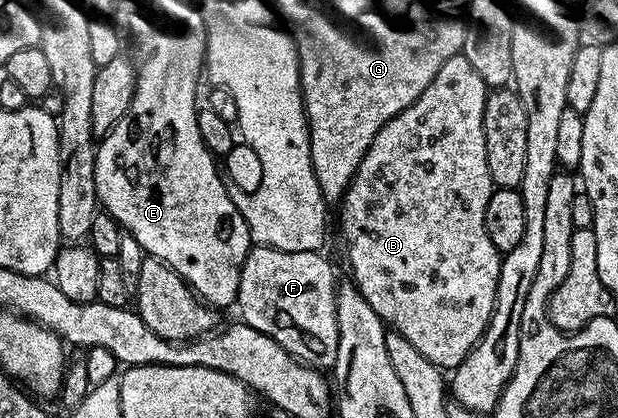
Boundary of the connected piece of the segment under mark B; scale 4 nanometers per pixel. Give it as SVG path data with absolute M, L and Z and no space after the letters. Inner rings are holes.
M464 54L451 56L439 72L435 72L435 80L420 94L406 110L399 112L371 140L371 148L363 156L347 192L342 196L339 209L341 209L341 238L345 241L345 258L349 261L351 281L357 290L375 308L386 327L392 328L396 333L403 335L431 364L441 367L442 371L452 372L454 368L475 348L475 344L483 336L487 324L491 320L491 312L495 304L495 288L499 284L499 268L501 267L502 251L491 244L491 236L487 236L485 217L487 216L487 200L491 200L495 189L491 180L491 172L487 168L487 148L485 147L485 133L483 132L483 108L487 87L483 80L479 80L479 72L471 68L470 62Z

